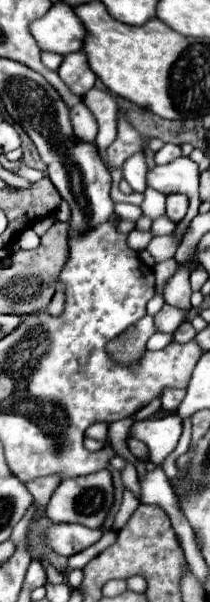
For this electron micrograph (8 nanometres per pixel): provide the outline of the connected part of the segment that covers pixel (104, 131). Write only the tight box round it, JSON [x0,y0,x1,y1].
[84,89,116,165]

